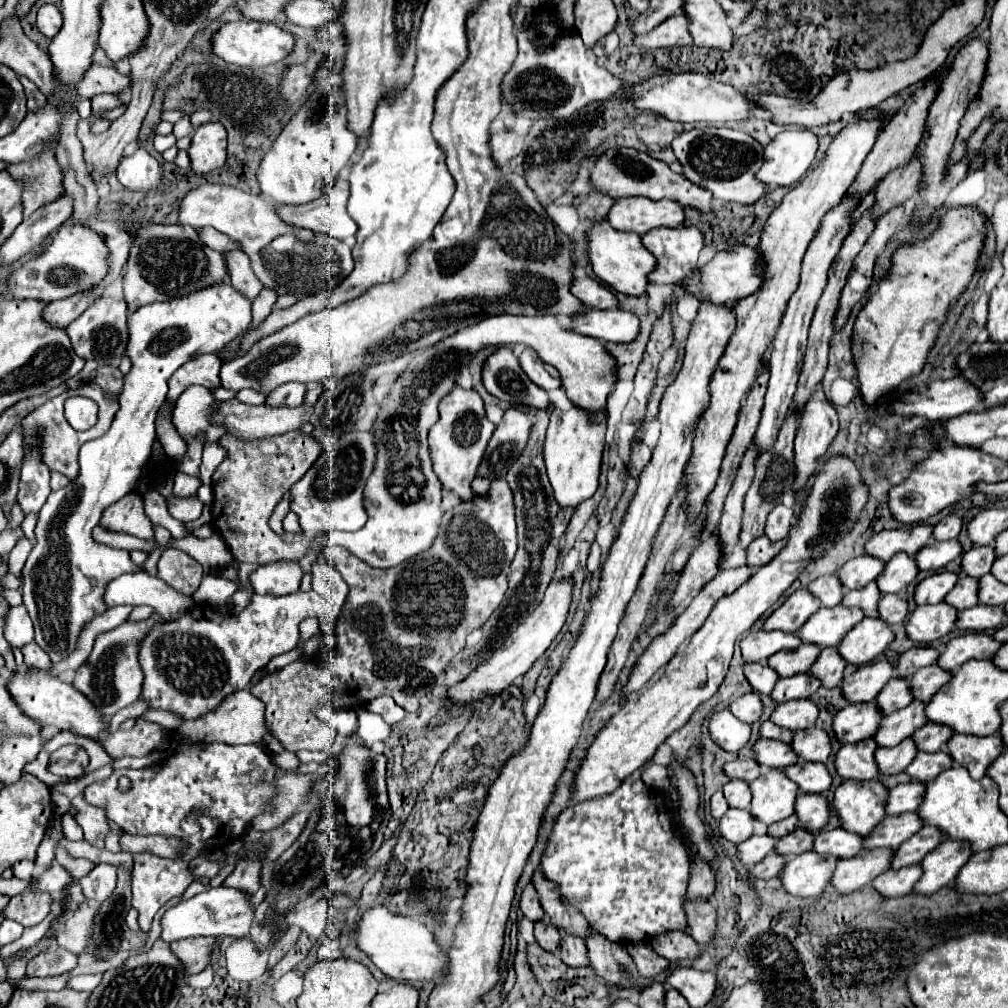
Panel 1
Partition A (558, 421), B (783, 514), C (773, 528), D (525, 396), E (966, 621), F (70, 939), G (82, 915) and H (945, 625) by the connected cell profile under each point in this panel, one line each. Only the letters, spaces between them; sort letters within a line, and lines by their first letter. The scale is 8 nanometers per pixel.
A
B C
D
E
F G
H

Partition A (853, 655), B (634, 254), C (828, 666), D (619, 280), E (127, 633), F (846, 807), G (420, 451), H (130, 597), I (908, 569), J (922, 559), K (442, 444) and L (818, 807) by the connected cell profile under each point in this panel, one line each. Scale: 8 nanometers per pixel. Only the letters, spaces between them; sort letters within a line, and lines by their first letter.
A
B D
C
E
F
G
H
I
J
K
L

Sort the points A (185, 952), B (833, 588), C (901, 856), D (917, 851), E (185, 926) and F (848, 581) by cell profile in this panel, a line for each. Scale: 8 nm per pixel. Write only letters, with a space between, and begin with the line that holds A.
A
B
C D
E
F

